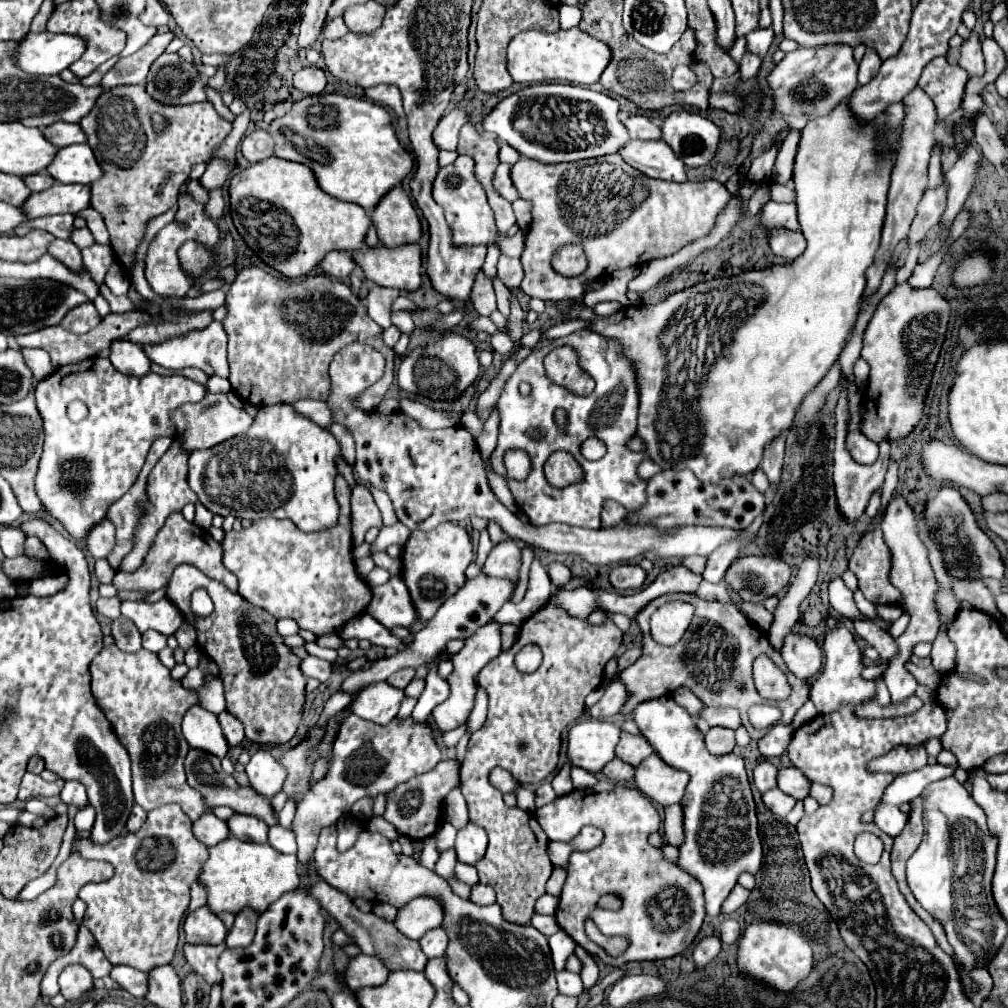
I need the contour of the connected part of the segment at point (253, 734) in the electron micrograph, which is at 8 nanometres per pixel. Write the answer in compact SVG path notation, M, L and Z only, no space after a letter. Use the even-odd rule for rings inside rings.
M182 563L172 573L172 579L168 583L168 599L184 613L190 611L190 595L194 589L206 589L210 599L214 601L214 613L210 617L204 617L196 623L198 631L198 647L204 655L214 659L222 671L222 683L224 683L224 697L226 697L226 709L238 717L244 725L246 739L254 743L288 743L298 729L298 723L302 719L304 711L304 685L306 677L300 671L300 659L284 645L282 637L276 631L276 619L268 615L268 611L250 605L246 599L242 599L240 593L228 591L224 583L214 581L206 577L200 569Z

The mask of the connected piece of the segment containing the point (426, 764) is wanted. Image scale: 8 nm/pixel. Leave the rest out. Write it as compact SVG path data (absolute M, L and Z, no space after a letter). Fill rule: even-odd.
M348 715L340 725L340 733L334 741L334 759L328 773L318 781L298 803L292 829L298 839L298 861L306 863L316 849L318 833L322 827L334 825L340 815L362 797L376 797L390 793L398 783L404 783L416 775L422 775L436 767L442 759L442 751L432 737L430 723L412 723L412 717L392 719L388 725L376 725L372 721Z

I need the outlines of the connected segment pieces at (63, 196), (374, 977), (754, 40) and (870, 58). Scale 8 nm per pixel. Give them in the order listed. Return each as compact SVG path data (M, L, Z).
M56 183L54 187L32 193L24 203L22 211L30 217L44 217L56 213L80 213L82 209L90 207L90 187L88 185L64 185Z
M356 955L350 959L346 967L346 985L350 989L362 989L362 987L378 987L380 983L386 983L390 971L386 969L380 959L368 957L368 955Z
M758 27L756 31L750 31L746 35L746 41L748 41L748 49L752 53L756 53L760 57L766 57L766 53L768 53L772 41L774 41L774 31L772 31L772 27L766 27L766 29Z
M866 47L866 53L864 53L864 57L860 61L860 69L858 69L858 83L866 85L870 79L874 79L880 65L882 65L880 55L872 47Z

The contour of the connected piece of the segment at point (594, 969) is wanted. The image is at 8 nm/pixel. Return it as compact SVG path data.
M576 947L576 953L578 953L578 959L580 959L580 963L582 963L580 977L582 977L582 981L584 981L584 987L590 989L590 987L594 987L596 981L598 981L598 965L596 965L594 957L588 955L582 947Z

